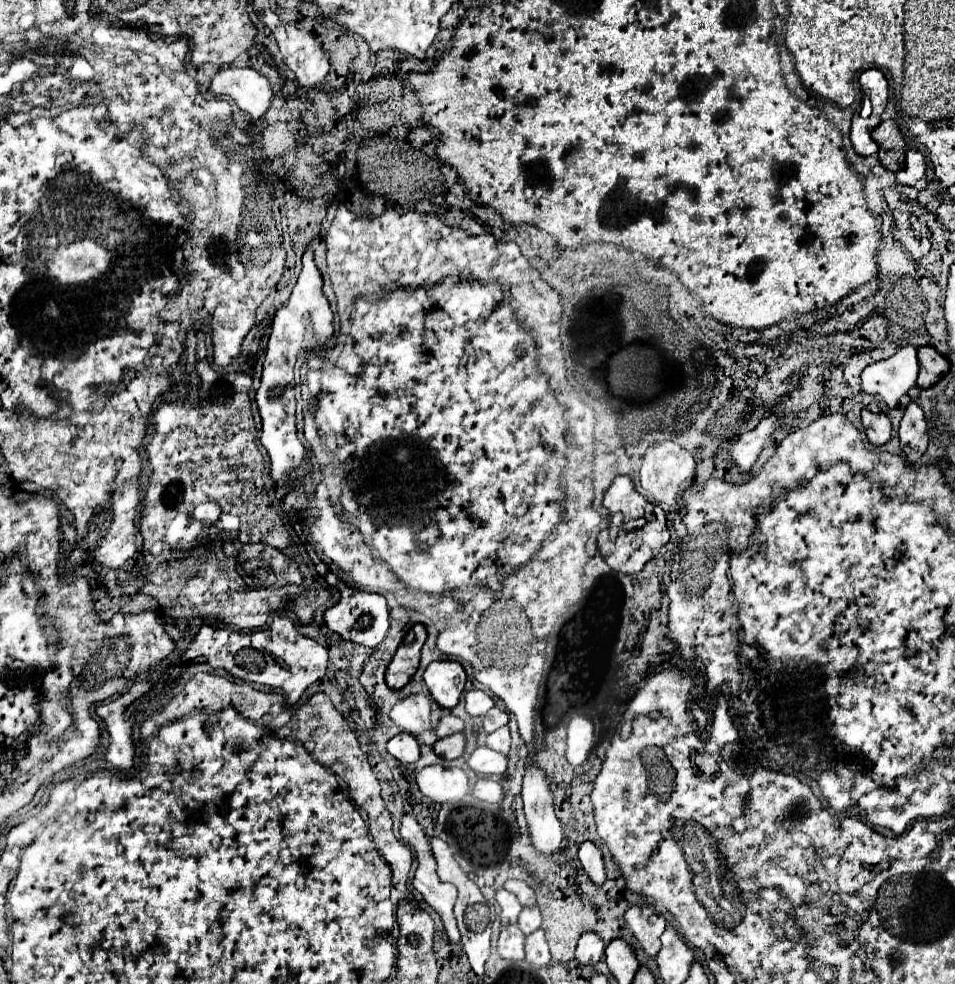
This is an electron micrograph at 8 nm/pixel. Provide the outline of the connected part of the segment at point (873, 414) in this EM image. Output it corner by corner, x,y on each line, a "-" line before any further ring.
871,403
869,407
865,407
861,411
861,421
863,421
863,427
865,427
867,439
875,447
885,445
891,439
891,423
875,403

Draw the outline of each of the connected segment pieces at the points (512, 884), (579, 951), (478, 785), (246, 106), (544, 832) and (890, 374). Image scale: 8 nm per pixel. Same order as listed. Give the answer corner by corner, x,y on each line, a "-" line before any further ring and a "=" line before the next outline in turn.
509,879
505,883
505,889
511,891
511,893
515,893
517,899
519,899
519,903
523,907
533,907
535,905
535,893
533,893
533,889
525,881
513,881
513,879
=
583,933
575,949
575,961
579,967
593,967
603,959
603,951
605,943
595,933
=
477,779
475,785
471,787
471,795
479,801
485,801
485,803
501,803
503,799
503,789
497,781
491,781
491,779
=
219,69
211,79
211,93
233,101
241,111
259,119
271,103
269,81
255,69
=
529,765
523,779
523,805
533,847
541,855
553,855
561,849
563,829
553,811
553,795
545,773
=
913,345
901,347
893,357
863,369
861,391
881,397
885,405
893,409
899,405
899,399
915,385
917,371
917,349

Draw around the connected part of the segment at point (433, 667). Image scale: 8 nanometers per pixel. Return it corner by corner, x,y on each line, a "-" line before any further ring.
435,661
423,673
431,697
443,709
457,705
465,687
465,677
465,669
457,661

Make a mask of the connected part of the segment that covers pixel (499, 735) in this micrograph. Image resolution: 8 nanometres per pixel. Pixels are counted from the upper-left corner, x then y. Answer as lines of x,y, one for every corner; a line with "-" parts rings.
499,727
497,731
487,735
487,747
495,749
499,753
509,753
511,737
509,737
509,727

